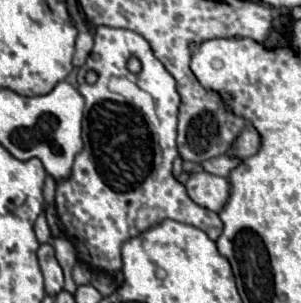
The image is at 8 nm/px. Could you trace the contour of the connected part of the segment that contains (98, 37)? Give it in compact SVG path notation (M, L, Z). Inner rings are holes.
M99 26L97 28L97 32L95 32L95 46L93 46L93 52L89 54L89 58L87 58L87 62L85 62L85 66L83 66L85 70L95 70L97 74L99 74L99 82L95 82L95 84L87 84L85 82L85 74L79 74L77 76L77 82L79 82L79 92L83 94L83 98L85 98L85 116L83 116L83 142L85 142L85 146L83 146L83 150L81 150L81 154L77 154L77 158L75 158L75 164L73 164L73 174L71 174L71 178L67 178L67 180L61 180L61 182L57 182L57 196L55 196L55 208L57 208L57 218L59 218L59 224L61 224L61 230L63 230L63 234L65 234L65 238L67 240L71 240L73 242L73 246L77 248L77 256L79 256L79 260L81 262L85 262L91 270L95 270L95 272L105 272L105 274L113 274L113 272L119 272L121 270L121 246L123 246L123 242L127 242L129 238L135 238L135 236L139 236L139 234L143 234L145 230L149 230L149 228L153 228L155 224L159 224L159 222L163 222L163 220L167 220L167 218L171 218L171 220L177 220L177 222L183 222L183 224L191 224L191 226L195 226L195 228L199 228L199 230L203 230L211 240L217 240L219 238L219 234L221 234L221 230L223 230L223 222L221 222L221 218L215 214L215 212L211 212L211 210L207 210L207 208L203 208L203 206L199 206L199 204L195 204L191 198L189 198L189 194L187 194L187 190L185 190L185 186L173 176L173 160L177 158L177 110L179 110L179 94L177 94L177 88L175 88L175 78L165 70L165 66L153 56L153 50L151 50L151 46L149 46L149 42L141 36L141 34L137 34L137 32L133 32L133 30L121 30L121 28L109 28L109 26ZM131 56L137 56L141 62L143 62L143 70L139 72L139 74L131 74L129 70L127 70L127 60L131 58ZM111 76L125 76L125 78L129 78L129 80L133 80L141 90L145 90L147 94L151 94L151 98L153 98L153 102L155 102L155 112L157 112L157 118L159 118L159 128L157 128L157 134L153 134L153 142L157 142L157 144L143 144L141 148L137 146L137 148L123 148L125 144L129 144L129 142L125 142L125 138L131 138L131 144L135 144L133 142L133 130L129 132L129 136L125 134L125 132L119 132L119 118L121 118L121 114L119 114L119 110L117 110L117 94L111 94L109 92L109 80L111 80Z

